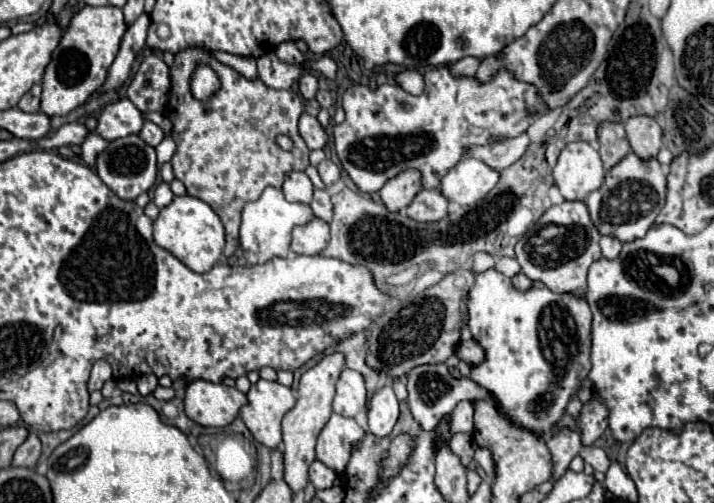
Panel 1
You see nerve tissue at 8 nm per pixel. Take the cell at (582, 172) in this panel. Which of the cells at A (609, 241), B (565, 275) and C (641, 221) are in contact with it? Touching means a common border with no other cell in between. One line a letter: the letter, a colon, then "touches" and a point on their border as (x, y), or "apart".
A: apart
B: touches (575, 200)
C: touches (598, 187)

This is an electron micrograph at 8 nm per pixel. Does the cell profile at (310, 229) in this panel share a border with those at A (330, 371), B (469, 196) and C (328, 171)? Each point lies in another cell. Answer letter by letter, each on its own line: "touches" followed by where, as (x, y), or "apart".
A: apart
B: apart
C: apart

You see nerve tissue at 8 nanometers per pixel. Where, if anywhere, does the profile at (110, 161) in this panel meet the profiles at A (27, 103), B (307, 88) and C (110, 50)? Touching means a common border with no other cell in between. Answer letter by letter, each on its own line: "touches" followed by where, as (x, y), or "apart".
A: apart
B: apart
C: apart

